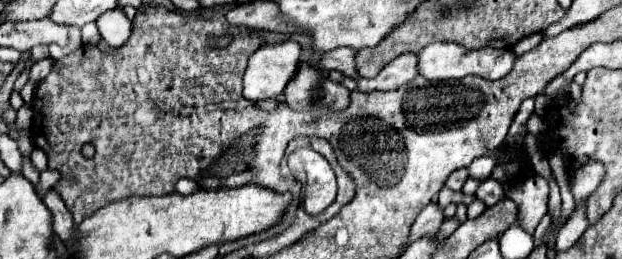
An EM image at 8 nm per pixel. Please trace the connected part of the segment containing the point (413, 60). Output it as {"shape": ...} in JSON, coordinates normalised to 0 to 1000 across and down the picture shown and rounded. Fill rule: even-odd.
{"shape":[[[654,205],[638,228],[632,228],[622,259],[613,266],[613,282],[600,305],[577,305],[577,351],[596,359],[596,351],[629,351],[638,344],[658,313],[664,313],[674,290],[670,266],[670,205]]]}

